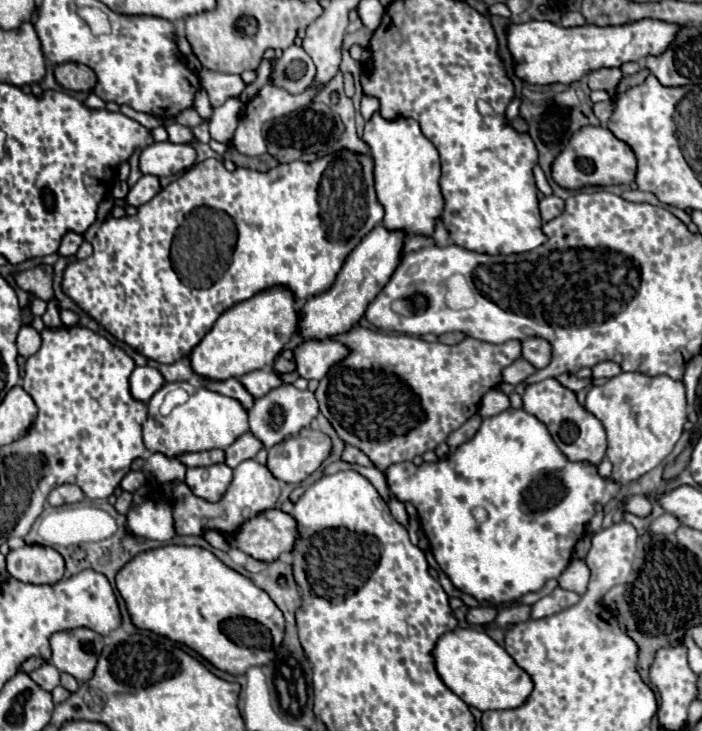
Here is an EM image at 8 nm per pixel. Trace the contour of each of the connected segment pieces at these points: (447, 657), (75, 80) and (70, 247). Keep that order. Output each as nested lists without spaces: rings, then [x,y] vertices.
[[[456,628],[454,632],[440,636],[434,656],[442,682],[468,706],[474,706],[482,712],[518,708],[532,694],[534,684],[530,674],[520,668],[514,658],[480,628]]]
[[[74,62],[58,64],[54,70],[54,76],[56,76],[58,84],[62,84],[66,90],[74,90],[74,92],[92,92],[98,82],[96,74],[88,66],[74,64]]]
[[[68,232],[68,236],[64,236],[64,240],[60,242],[58,254],[60,256],[74,256],[76,250],[80,248],[80,244],[82,244],[82,236],[76,236],[76,232]]]

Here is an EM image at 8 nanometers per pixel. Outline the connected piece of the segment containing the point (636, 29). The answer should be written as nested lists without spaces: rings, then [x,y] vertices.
[[[644,18],[622,26],[576,26],[562,28],[552,22],[530,20],[524,24],[512,24],[508,28],[508,48],[516,62],[516,76],[530,84],[572,84],[582,80],[592,70],[600,68],[620,68],[624,62],[660,56],[674,42],[682,24],[672,24],[664,20]]]

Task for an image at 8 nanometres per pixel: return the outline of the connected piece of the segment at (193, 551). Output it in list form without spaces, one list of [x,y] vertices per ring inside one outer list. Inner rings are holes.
[[[162,546],[138,554],[116,576],[116,586],[126,600],[132,622],[174,642],[186,644],[210,664],[228,674],[246,674],[252,666],[266,666],[274,660],[284,640],[284,614],[270,596],[252,584],[250,578],[222,564],[212,552],[198,546]]]

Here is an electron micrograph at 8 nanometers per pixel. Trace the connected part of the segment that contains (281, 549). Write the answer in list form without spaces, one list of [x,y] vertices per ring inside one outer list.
[[[272,508],[242,524],[240,532],[226,540],[256,560],[274,562],[280,554],[292,552],[298,540],[298,522],[280,508]]]

